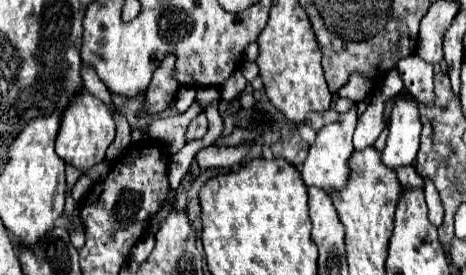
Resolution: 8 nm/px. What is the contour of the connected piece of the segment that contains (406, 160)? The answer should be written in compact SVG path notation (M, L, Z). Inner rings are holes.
M398 94L390 112L390 134L382 150L382 162L390 168L412 164L420 148L420 132L418 102L408 94Z

